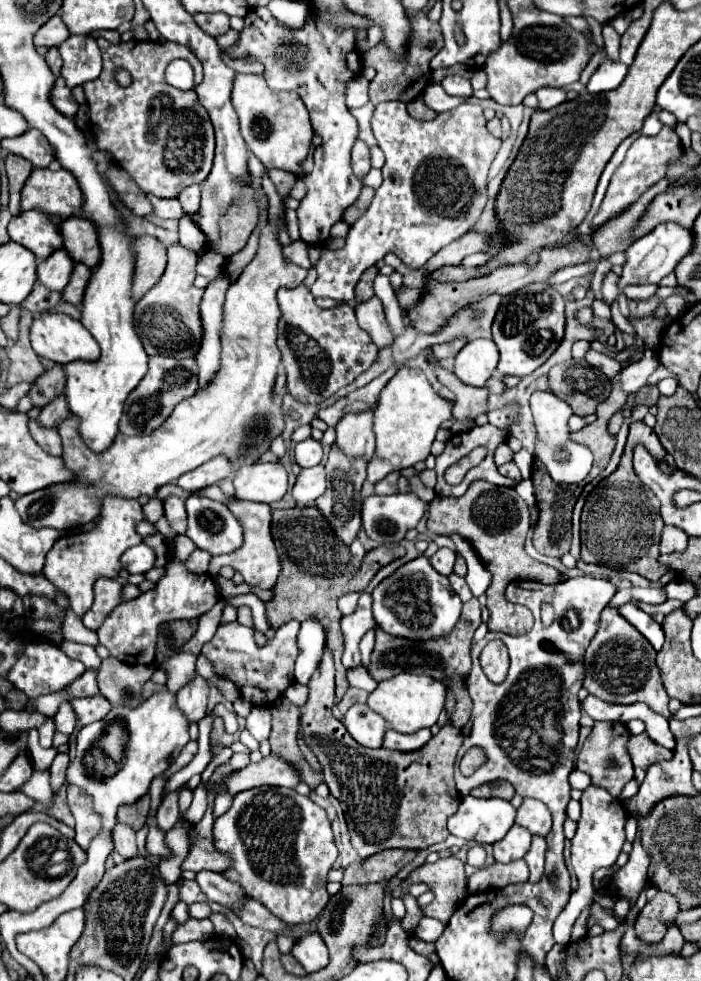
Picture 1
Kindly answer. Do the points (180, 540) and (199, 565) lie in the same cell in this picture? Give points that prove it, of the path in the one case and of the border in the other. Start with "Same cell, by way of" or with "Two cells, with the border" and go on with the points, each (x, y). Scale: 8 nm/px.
Two cells, with the border (184, 563), (186, 562), (186, 560), (188, 560), (190, 554), (192, 554), (192, 552), (194, 552), (194, 550), (197, 549)

